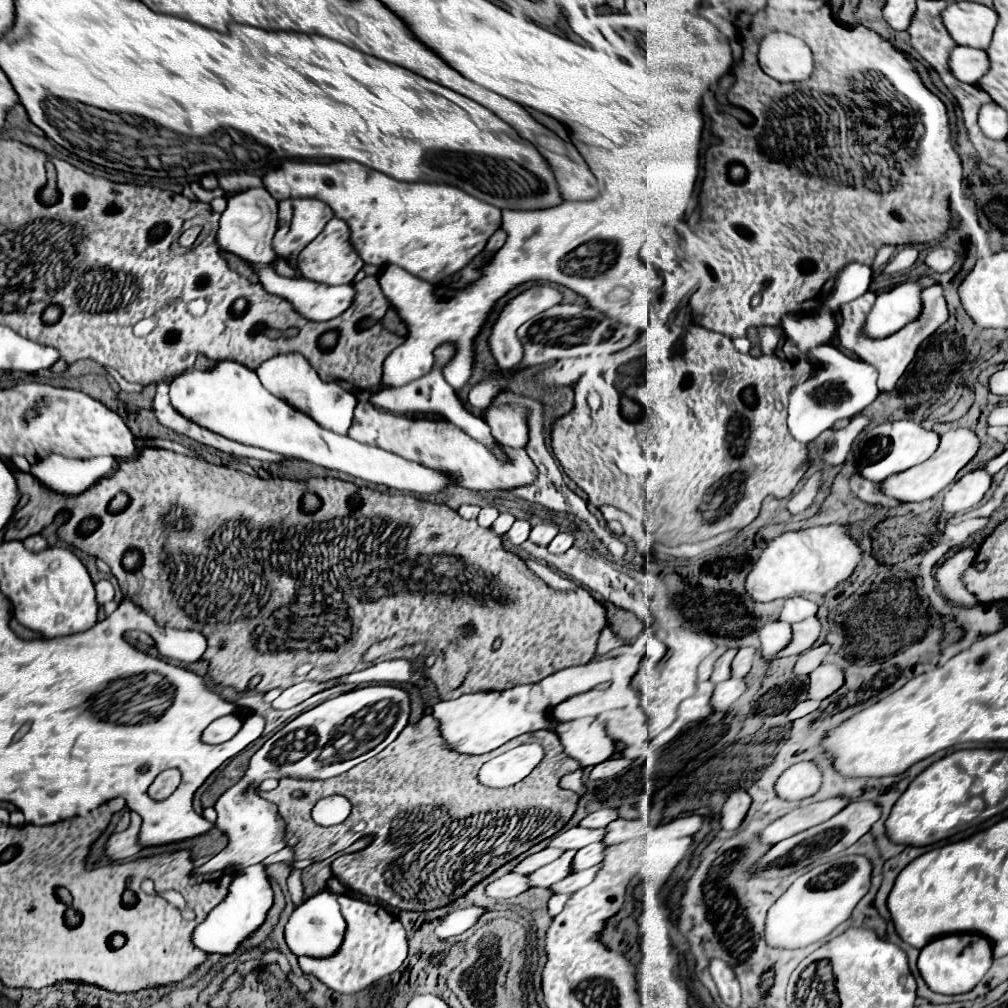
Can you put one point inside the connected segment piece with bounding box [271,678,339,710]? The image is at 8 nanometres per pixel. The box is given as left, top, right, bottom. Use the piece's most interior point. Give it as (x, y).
(296, 694)

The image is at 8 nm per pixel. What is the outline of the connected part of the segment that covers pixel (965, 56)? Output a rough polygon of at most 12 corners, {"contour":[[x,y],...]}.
{"contour":[[957,46],[949,68],[957,80],[977,84],[989,70],[985,50]]}

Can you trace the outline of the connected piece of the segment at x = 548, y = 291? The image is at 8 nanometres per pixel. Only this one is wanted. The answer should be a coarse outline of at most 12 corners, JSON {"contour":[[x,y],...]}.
{"contour":[[537,284],[503,306],[489,348],[497,366],[521,362],[517,330],[559,304],[555,288]]}

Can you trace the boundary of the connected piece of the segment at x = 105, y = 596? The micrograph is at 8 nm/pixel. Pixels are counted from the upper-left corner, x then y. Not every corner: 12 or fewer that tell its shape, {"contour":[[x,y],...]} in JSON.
{"contour":[[109,580],[95,584],[97,602],[113,600],[113,586]]}

